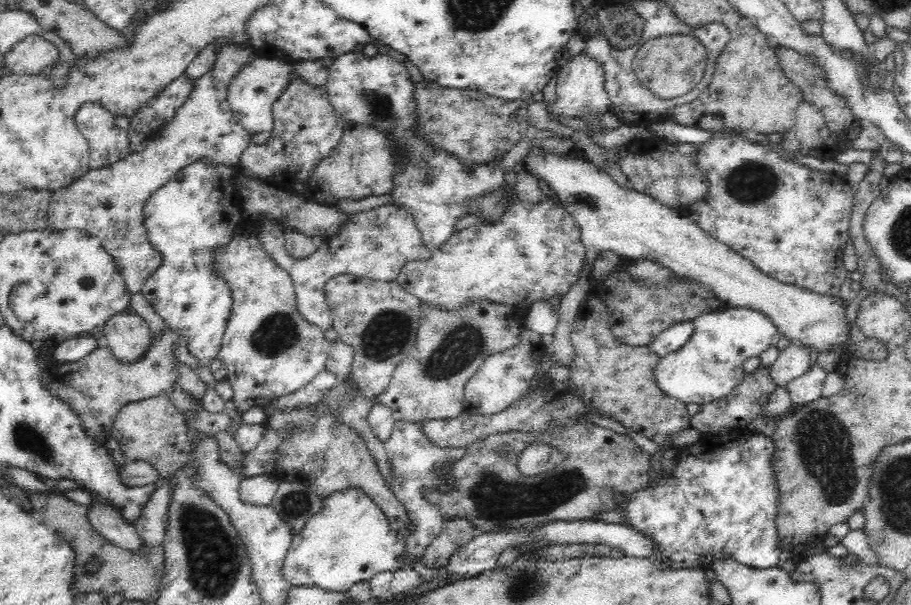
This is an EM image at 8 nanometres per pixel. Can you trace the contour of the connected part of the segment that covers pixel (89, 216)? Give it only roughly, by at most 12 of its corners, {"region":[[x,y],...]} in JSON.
{"region":[[227,43],[161,135],[53,191],[47,229],[95,236],[132,294],[161,257],[143,209],[200,157],[240,170]]}

